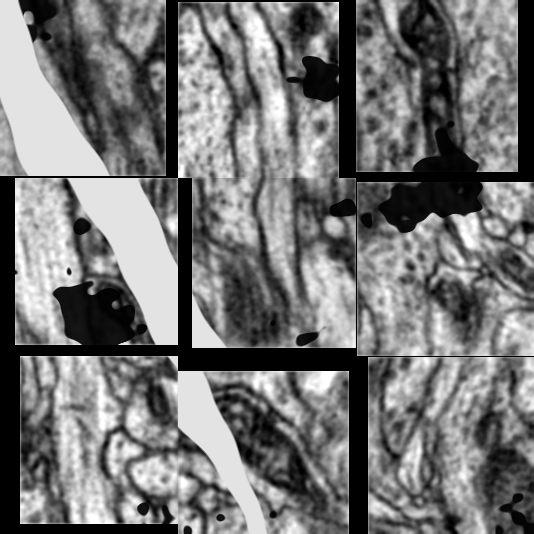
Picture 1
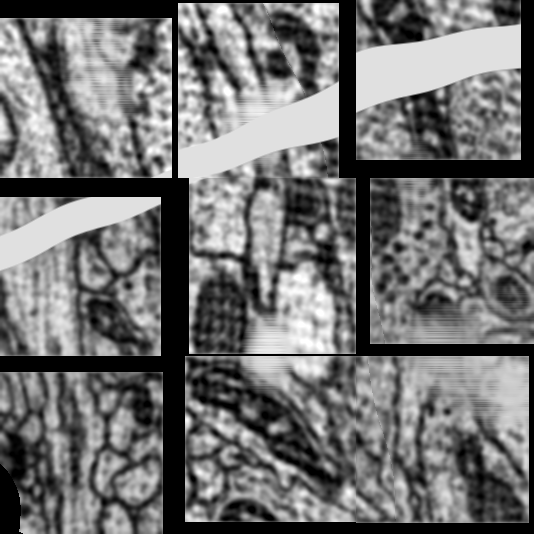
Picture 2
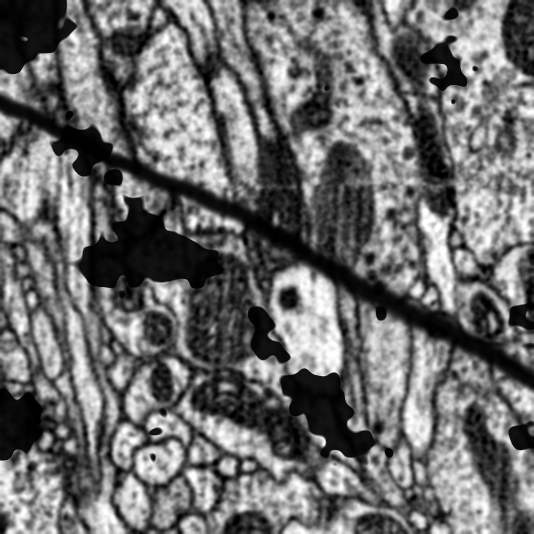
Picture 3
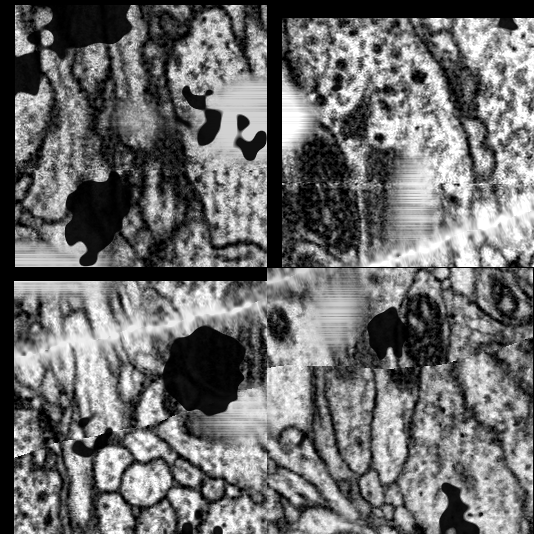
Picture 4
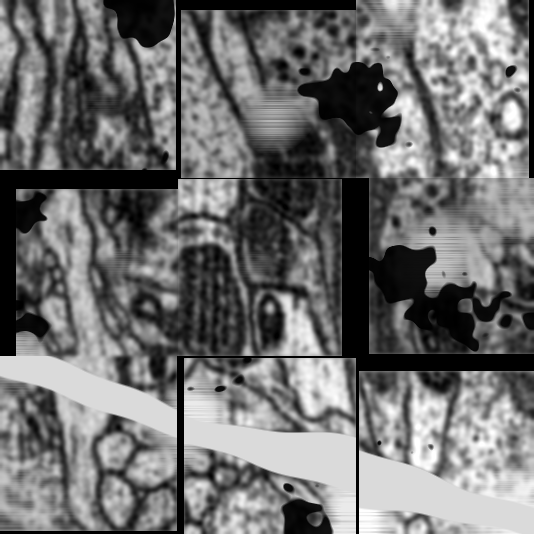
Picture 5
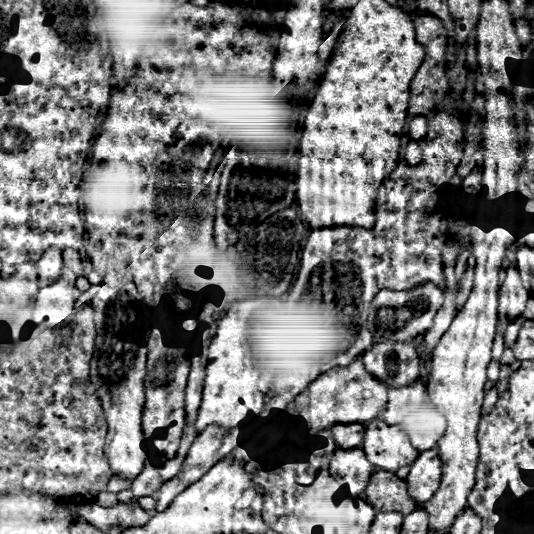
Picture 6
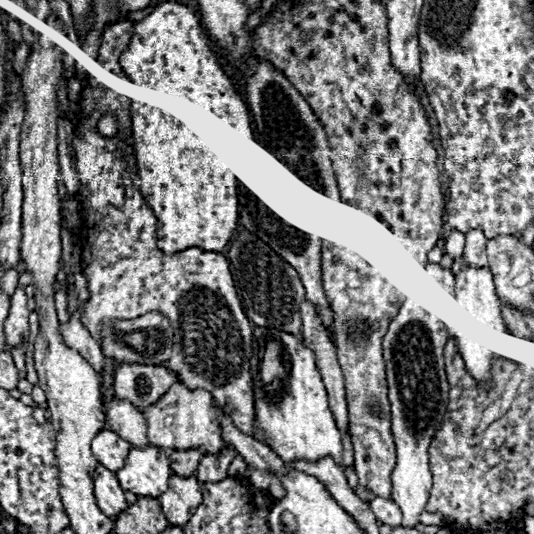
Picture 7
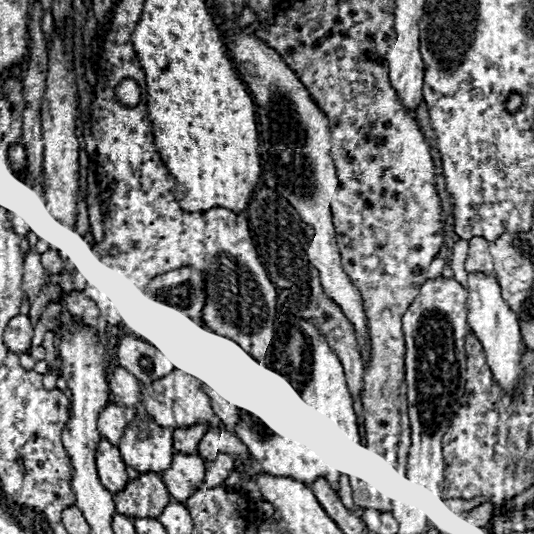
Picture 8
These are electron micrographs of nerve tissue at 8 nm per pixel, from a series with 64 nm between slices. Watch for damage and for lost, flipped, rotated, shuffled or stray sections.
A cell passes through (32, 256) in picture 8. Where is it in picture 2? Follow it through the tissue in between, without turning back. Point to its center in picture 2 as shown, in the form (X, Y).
(32, 383)

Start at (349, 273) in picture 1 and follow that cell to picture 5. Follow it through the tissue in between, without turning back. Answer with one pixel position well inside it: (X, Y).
(286, 340)

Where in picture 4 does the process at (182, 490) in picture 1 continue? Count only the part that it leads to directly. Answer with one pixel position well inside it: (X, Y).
(186, 475)

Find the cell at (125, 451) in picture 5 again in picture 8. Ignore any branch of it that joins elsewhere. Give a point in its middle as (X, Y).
(114, 418)

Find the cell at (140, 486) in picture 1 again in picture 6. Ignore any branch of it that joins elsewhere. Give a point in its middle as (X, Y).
(387, 447)

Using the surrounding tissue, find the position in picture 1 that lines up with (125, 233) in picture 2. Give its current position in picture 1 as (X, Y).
(173, 193)

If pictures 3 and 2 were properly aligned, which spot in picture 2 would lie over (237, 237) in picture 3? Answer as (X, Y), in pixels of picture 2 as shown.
(238, 253)

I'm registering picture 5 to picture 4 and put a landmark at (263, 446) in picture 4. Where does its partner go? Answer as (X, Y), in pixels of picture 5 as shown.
(284, 412)

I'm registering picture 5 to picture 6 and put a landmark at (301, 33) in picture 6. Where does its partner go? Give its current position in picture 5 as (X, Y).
(225, 26)

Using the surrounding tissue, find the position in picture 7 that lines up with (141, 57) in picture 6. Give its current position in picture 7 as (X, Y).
(390, 29)

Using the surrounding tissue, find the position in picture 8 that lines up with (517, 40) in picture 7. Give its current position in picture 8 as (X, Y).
(522, 43)

